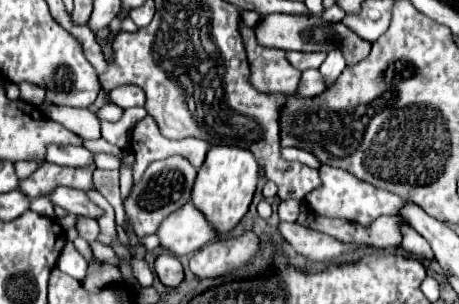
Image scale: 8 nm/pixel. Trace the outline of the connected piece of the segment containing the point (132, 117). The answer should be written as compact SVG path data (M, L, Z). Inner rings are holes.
M130 108L128 114L122 116L122 120L118 122L106 122L106 120L100 120L100 126L102 126L102 138L106 138L110 144L116 144L118 148L128 148L128 142L130 142L130 134L132 134L132 128L138 120L142 120L146 116L146 108Z

